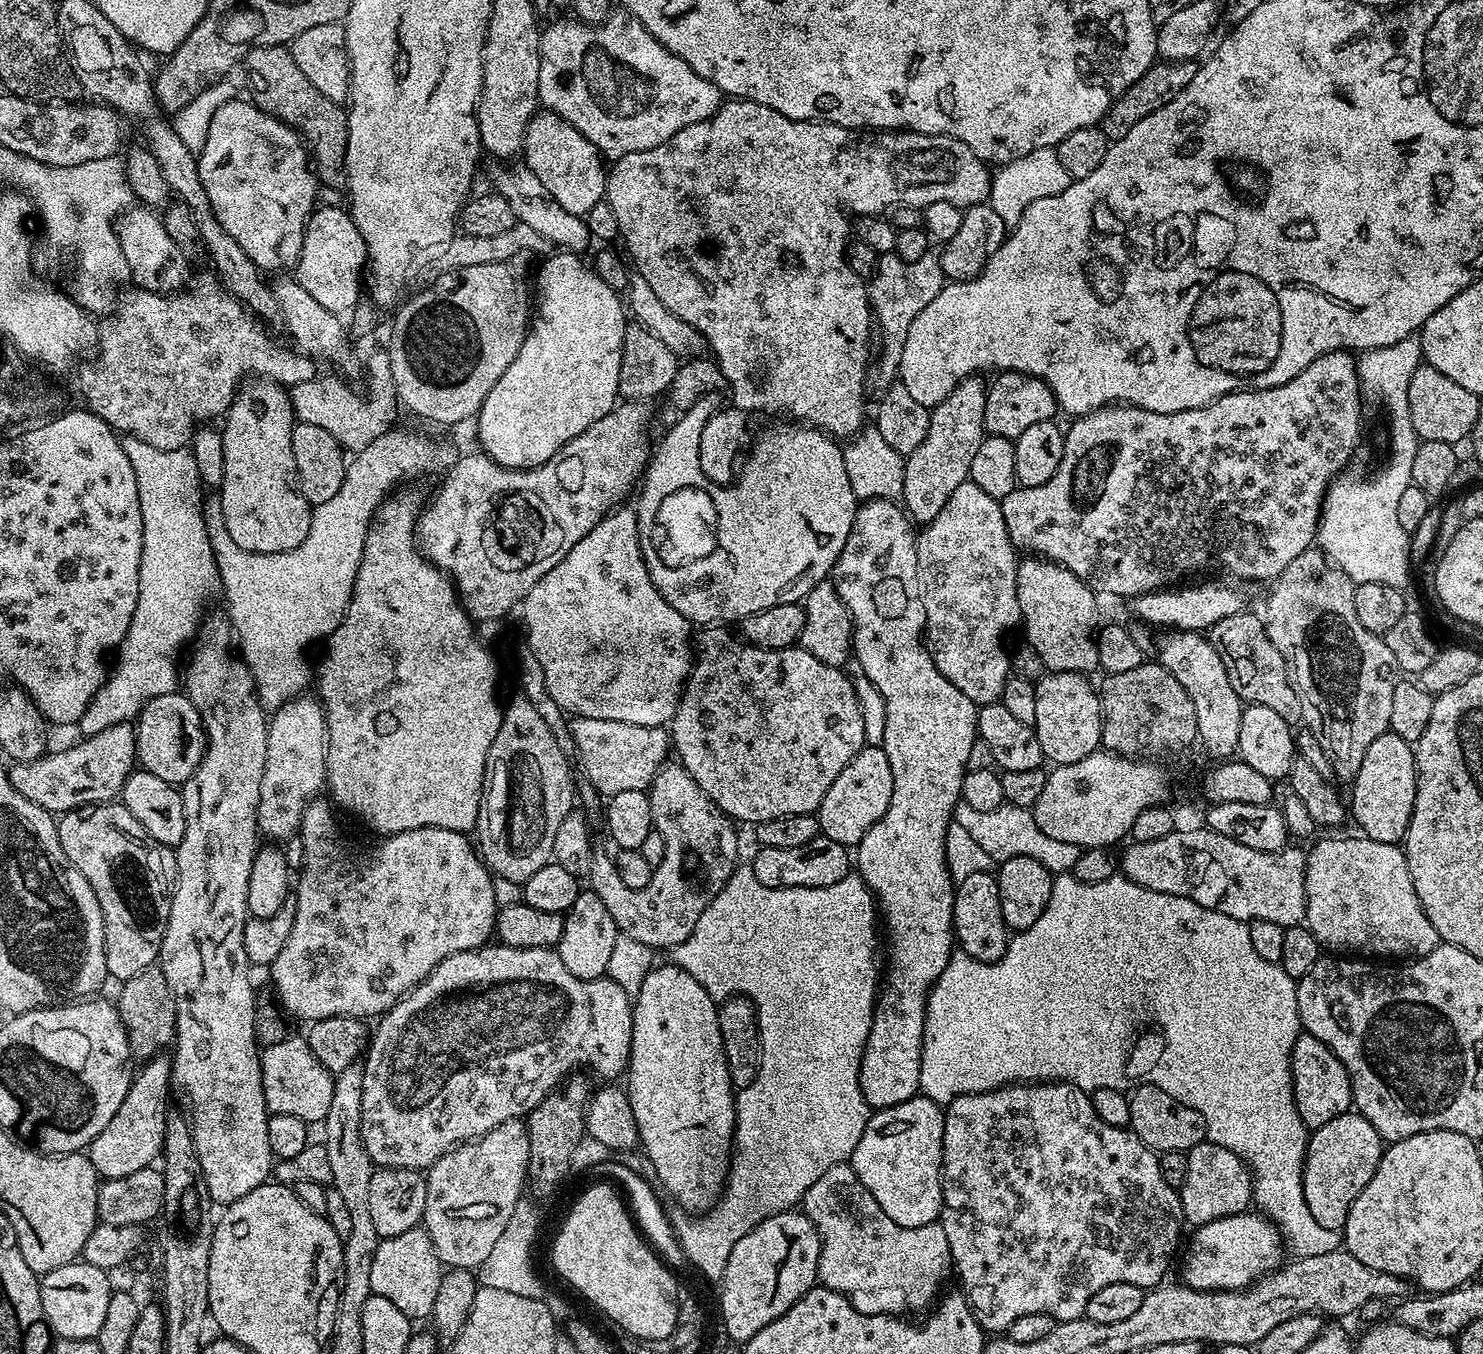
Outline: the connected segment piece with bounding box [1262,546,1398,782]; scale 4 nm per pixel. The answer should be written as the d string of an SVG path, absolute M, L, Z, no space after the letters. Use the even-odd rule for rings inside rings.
M1313 546L1298 554L1298 558L1276 577L1271 588L1268 605L1262 611L1264 629L1270 642L1278 646L1278 654L1282 654L1286 662L1294 690L1300 695L1303 723L1317 736L1335 775L1351 782L1356 779L1358 766L1362 766L1362 758L1366 758L1370 742L1389 731L1390 709L1398 679L1394 654L1381 633L1366 630L1366 626L1358 622L1358 613L1354 611L1356 585L1319 547Z

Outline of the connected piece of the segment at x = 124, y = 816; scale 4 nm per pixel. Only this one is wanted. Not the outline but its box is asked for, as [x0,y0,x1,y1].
[58,802,176,982]

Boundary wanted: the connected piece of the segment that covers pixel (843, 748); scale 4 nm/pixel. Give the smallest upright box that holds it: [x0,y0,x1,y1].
[670,626,866,826]

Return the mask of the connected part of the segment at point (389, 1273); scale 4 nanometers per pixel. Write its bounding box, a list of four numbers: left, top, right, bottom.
[370,1226,442,1321]

